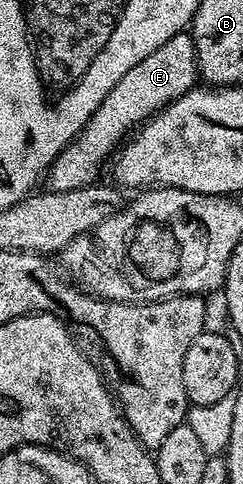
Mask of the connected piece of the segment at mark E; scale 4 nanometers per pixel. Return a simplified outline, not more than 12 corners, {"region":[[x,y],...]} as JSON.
{"region":[[194,38],[140,59],[50,164],[49,188],[95,184],[141,126],[195,88]]}

